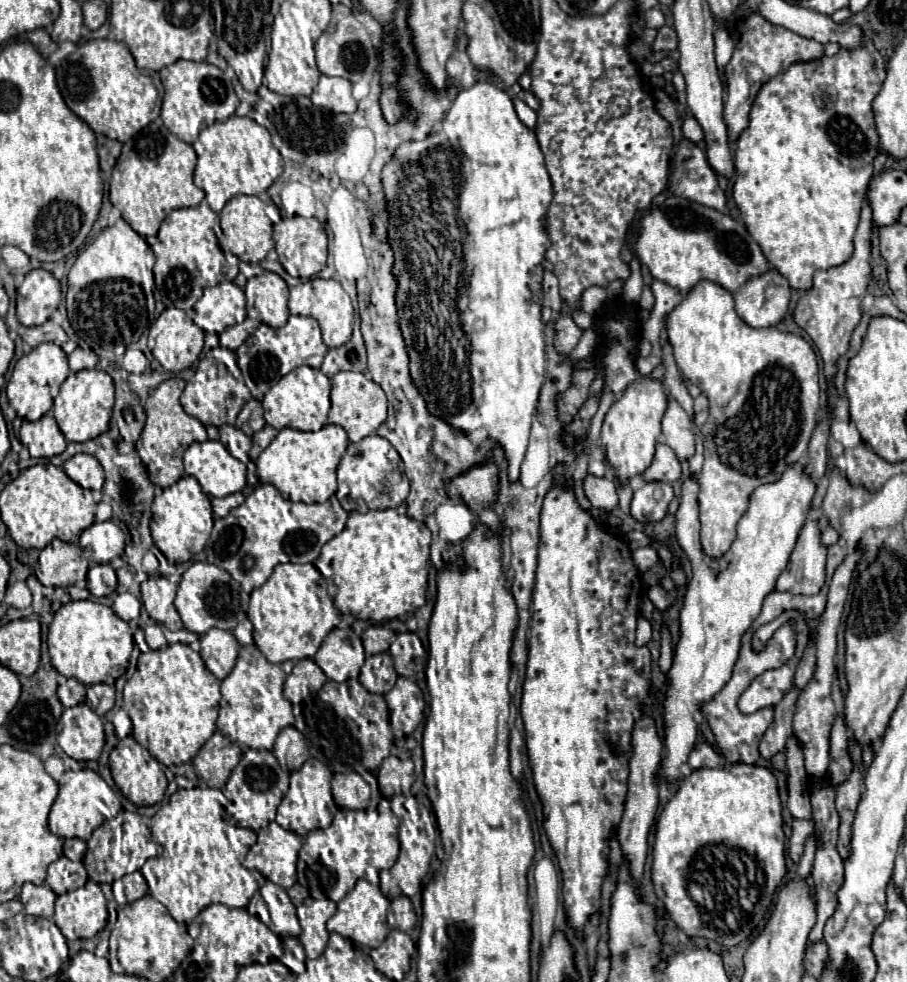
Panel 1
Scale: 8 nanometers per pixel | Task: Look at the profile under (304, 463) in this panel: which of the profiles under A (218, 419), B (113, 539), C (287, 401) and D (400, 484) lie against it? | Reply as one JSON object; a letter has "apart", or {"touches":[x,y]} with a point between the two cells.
{"A":"apart","B":"apart","C":{"touches":[303,430]},"D":{"touches":[337,467]}}

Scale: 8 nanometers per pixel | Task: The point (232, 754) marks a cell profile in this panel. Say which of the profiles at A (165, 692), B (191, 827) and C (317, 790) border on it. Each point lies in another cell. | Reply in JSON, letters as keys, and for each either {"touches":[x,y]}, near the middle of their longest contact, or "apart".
{"A":{"touches":[203,745]},"B":{"touches":[210,786]},"C":"apart"}

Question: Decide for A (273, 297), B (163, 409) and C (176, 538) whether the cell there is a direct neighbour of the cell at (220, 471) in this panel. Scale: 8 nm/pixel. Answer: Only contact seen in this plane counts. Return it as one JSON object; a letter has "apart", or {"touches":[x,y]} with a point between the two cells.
{"A":"apart","B":{"touches":[185,451]},"C":{"touches":[199,484]}}

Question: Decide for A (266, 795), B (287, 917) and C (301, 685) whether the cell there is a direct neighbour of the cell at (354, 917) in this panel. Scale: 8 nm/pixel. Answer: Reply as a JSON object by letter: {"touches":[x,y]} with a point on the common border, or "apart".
{"A":"apart","B":"apart","C":"apart"}

